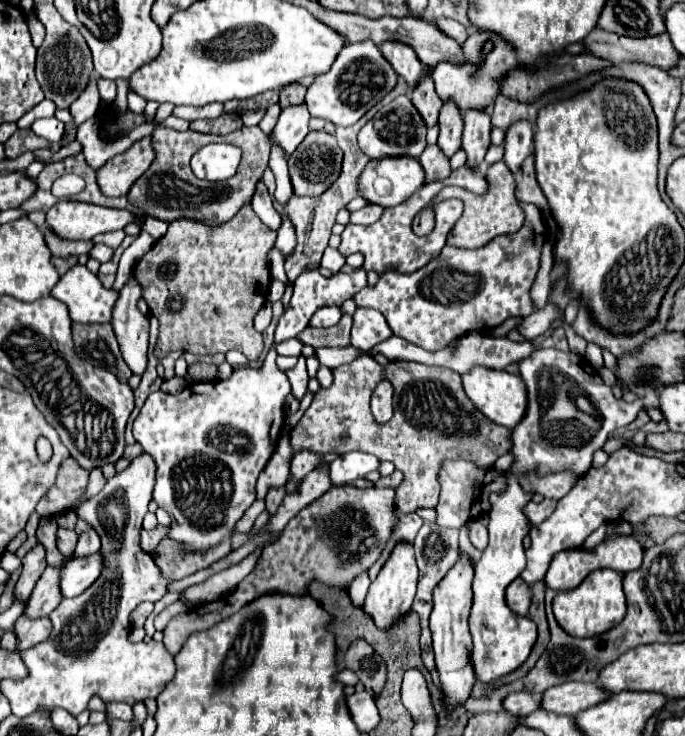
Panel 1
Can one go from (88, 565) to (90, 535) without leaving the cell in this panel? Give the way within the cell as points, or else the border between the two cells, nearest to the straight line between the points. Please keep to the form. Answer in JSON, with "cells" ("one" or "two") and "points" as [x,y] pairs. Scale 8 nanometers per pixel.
{"cells":"two","points":[[73,556],[77,558],[82,558],[83,556],[92,556],[95,555],[100,549],[102,549]]}

